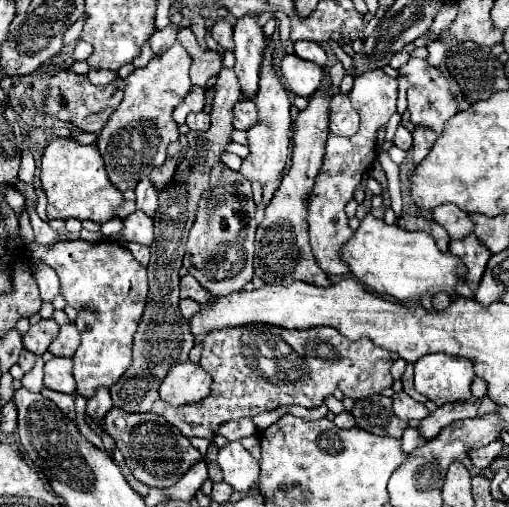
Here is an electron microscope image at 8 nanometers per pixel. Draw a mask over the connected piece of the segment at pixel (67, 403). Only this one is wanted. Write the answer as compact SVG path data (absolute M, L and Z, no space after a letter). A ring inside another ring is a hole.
M42 388L42 394L52 400L68 418L76 420L76 412L74 412L74 396L72 394L62 394L62 392L54 392L50 388Z

